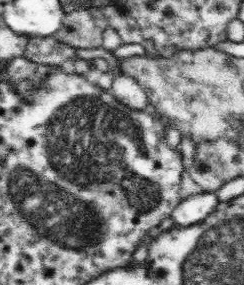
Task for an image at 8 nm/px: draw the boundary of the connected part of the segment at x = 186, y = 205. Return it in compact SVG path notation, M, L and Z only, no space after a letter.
M217 192L193 194L183 199L171 216L177 225L195 225L213 214L220 202Z

